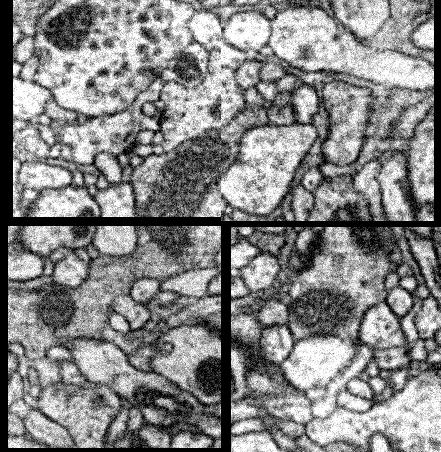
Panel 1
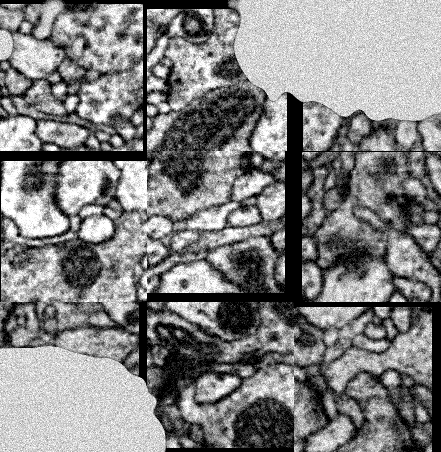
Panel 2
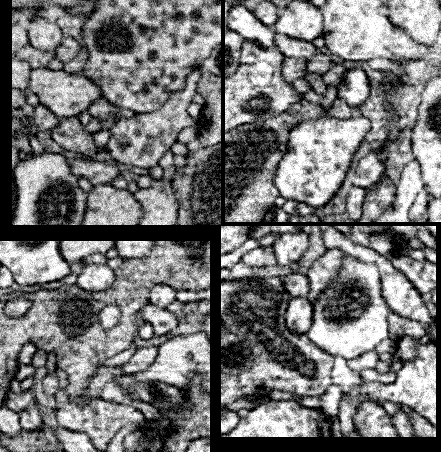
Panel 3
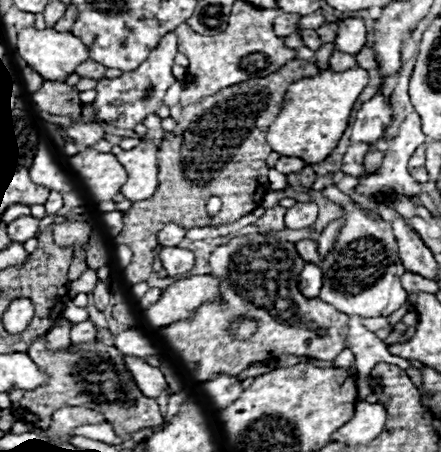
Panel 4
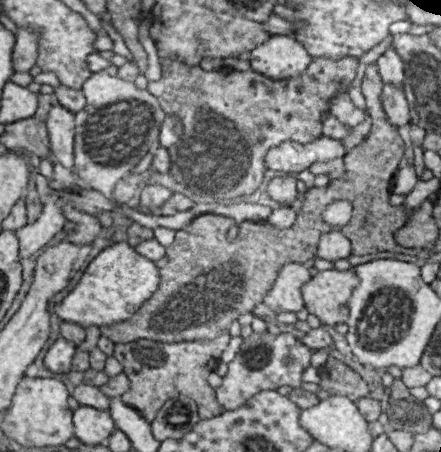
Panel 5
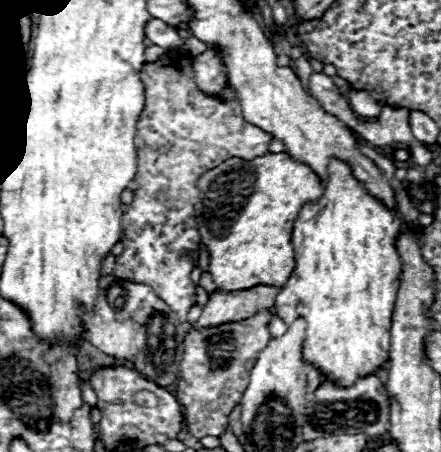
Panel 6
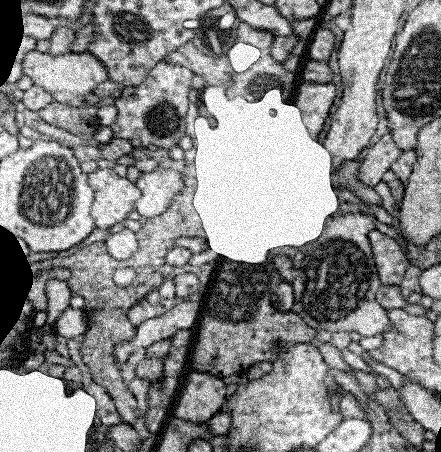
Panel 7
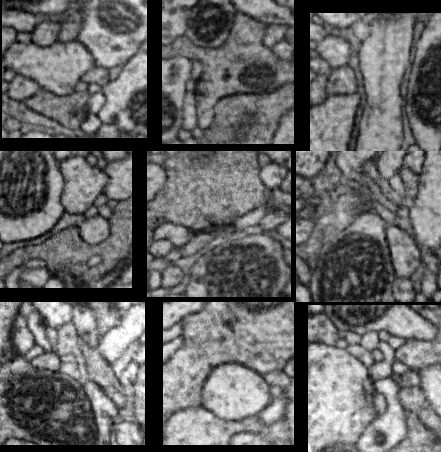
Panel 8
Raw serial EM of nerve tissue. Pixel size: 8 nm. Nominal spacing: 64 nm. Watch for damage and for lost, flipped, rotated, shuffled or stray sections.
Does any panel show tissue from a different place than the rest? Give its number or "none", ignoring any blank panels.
6

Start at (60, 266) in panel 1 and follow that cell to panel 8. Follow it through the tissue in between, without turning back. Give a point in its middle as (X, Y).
(96, 230)

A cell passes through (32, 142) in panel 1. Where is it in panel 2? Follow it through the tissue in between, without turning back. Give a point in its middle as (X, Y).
(40, 95)

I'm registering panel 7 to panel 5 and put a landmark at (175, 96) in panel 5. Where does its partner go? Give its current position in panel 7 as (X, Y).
(289, 332)

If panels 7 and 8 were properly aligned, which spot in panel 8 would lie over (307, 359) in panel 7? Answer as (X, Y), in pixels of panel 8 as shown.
(340, 362)

